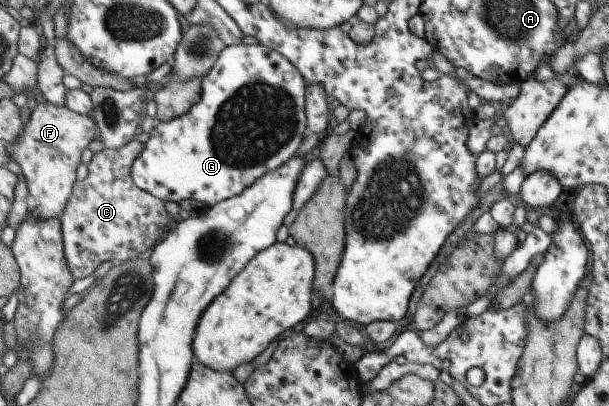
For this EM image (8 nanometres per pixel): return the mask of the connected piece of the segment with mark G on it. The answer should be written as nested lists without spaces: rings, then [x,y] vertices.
[[[241,43],[235,46],[227,46],[217,58],[215,67],[202,79],[201,99],[185,115],[172,119],[169,122],[161,122],[151,131],[149,141],[145,143],[146,149],[143,150],[143,153],[134,163],[132,174],[134,175],[135,183],[164,202],[194,199],[195,201],[201,201],[206,207],[214,206],[216,203],[242,194],[250,185],[257,182],[259,178],[269,174],[270,171],[279,169],[293,159],[293,155],[301,147],[301,143],[305,139],[305,131],[308,128],[306,112],[306,91],[308,89],[309,85],[299,68],[295,67],[295,64],[291,63],[291,60],[287,59],[286,55],[279,53],[277,50],[261,43],[257,45],[244,45]]]

